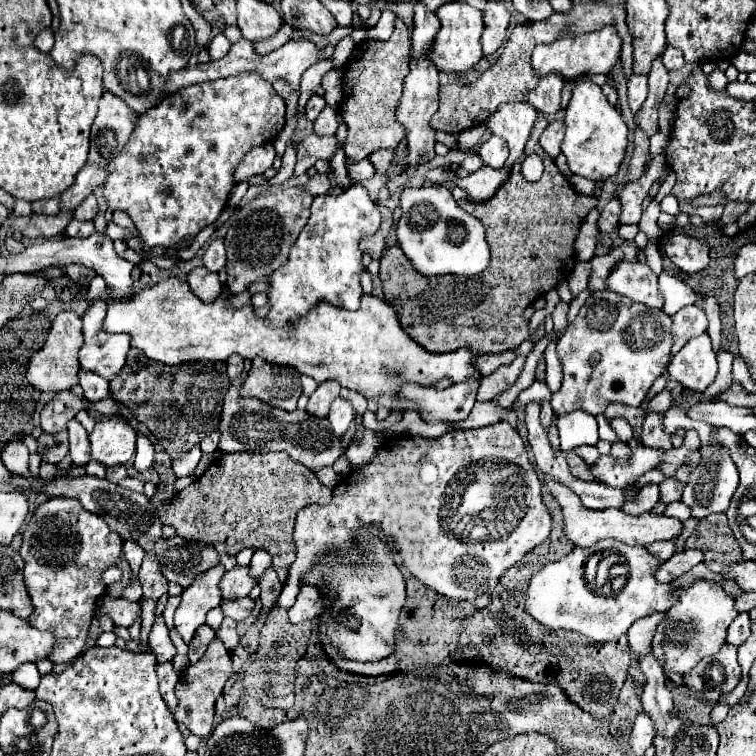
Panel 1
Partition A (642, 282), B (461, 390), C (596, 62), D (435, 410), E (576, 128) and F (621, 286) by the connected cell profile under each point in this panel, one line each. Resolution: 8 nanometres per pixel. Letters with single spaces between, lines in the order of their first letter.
A F
B D
C
E

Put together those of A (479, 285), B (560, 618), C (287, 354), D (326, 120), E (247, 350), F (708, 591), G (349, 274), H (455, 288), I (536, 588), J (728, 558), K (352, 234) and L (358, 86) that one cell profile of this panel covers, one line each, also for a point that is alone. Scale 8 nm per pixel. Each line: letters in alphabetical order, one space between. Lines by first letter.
A H
B I
C E
D
F
G K
J
L

